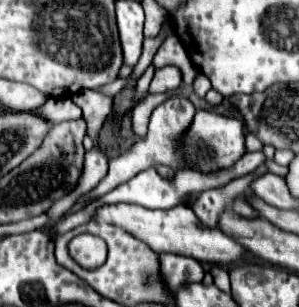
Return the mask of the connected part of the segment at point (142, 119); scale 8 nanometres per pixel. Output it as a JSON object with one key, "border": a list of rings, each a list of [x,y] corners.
{"border":[[[152,95],[152,97],[146,97],[144,101],[140,101],[140,103],[132,109],[132,127],[134,127],[134,133],[136,133],[136,135],[140,135],[140,137],[146,135],[146,125],[148,125],[150,113],[152,113],[154,107],[158,107],[164,99],[166,99],[166,95]]]}

